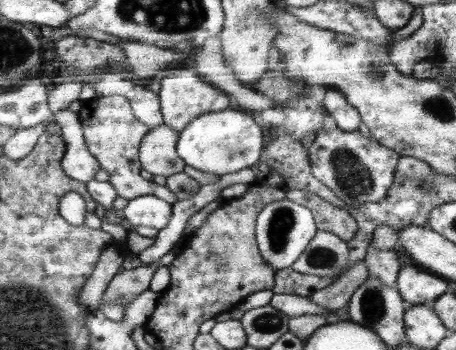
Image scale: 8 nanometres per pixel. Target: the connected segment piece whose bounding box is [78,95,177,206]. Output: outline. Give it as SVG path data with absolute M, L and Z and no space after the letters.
M123 95L94 97L82 103L78 112L83 128L83 137L90 154L100 164L102 170L110 174L108 181L118 195L128 200L137 196L154 195L174 206L176 195L157 185L153 180L146 180L140 175L142 162L139 160L139 146L150 127L140 121L130 108L130 101Z

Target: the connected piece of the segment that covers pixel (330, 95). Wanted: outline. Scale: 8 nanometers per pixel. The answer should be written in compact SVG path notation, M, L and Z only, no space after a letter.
M328 87L326 92L323 106L336 121L336 126L348 132L358 129L362 122L361 114L346 100L345 94L335 87Z

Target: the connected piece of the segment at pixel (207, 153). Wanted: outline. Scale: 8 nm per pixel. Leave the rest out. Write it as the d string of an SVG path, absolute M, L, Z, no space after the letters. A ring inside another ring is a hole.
M226 108L222 112L204 113L192 120L180 132L177 148L187 166L222 176L258 163L263 156L264 137L262 128L254 122L252 116Z

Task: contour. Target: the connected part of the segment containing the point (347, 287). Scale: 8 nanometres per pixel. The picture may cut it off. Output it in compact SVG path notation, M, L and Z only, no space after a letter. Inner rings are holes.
M364 260L358 261L356 265L350 266L346 272L342 273L330 287L315 291L310 295L310 302L328 308L328 310L338 311L338 309L349 305L349 301L356 290L364 284L368 272Z

